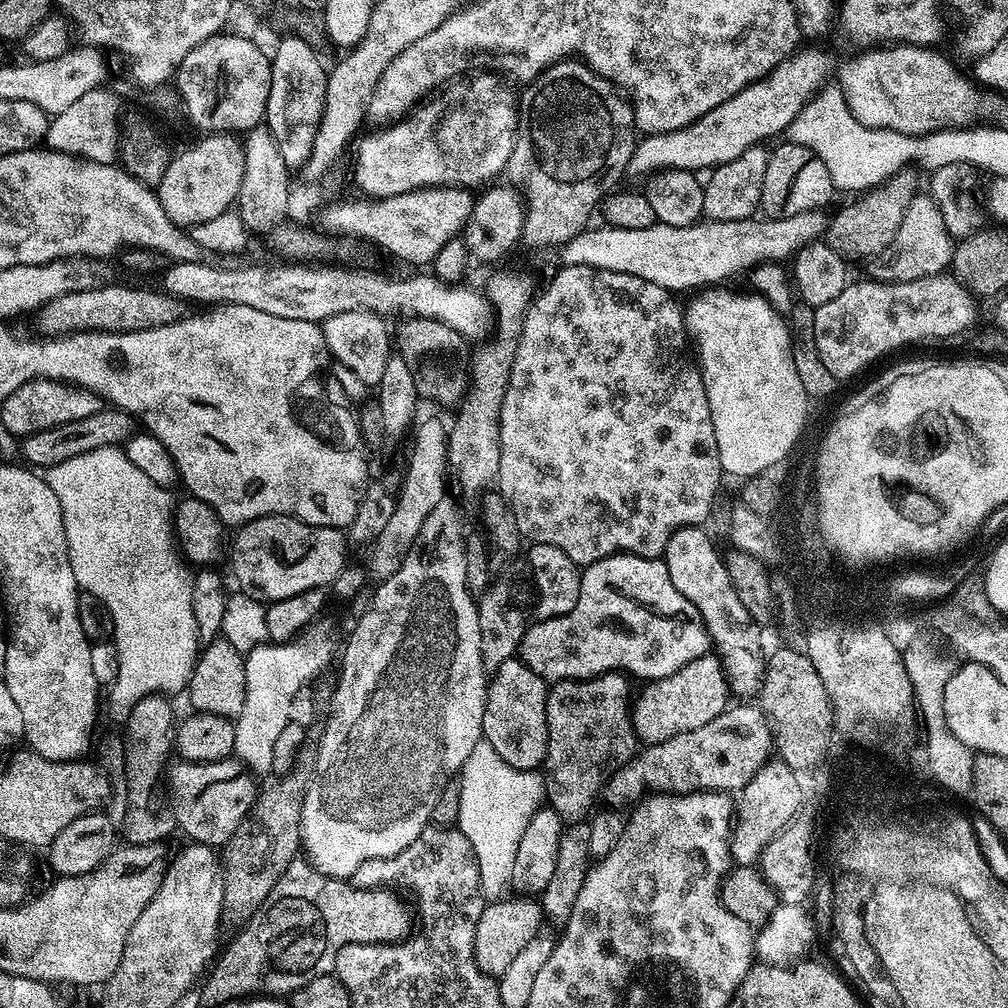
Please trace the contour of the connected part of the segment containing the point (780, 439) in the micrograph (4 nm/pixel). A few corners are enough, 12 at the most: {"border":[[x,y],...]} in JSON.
{"border":[[699,291],[696,340],[721,471],[796,444],[810,398],[755,291]]}

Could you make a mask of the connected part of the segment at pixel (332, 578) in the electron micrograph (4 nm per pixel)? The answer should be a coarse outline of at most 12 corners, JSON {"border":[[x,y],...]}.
{"border":[[263,516],[235,529],[232,572],[261,602],[327,589],[339,528]]}

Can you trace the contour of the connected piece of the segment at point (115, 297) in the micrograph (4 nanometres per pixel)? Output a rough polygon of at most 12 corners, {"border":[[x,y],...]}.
{"border":[[163,290],[66,292],[34,312],[41,337],[137,332],[184,319]]}

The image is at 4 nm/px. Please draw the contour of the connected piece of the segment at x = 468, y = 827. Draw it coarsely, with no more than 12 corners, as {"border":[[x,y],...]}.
{"border":[[482,742],[470,750],[458,827],[480,880],[511,885],[545,777]]}

